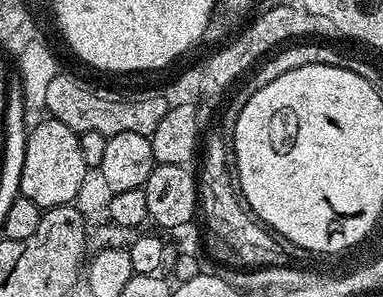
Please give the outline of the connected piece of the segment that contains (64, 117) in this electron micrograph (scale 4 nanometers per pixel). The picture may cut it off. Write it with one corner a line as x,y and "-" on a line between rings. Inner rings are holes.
58,71
55,79
47,87
47,103
44,112
59,123
67,123
78,135
87,131
99,131
104,137
114,137
123,131
135,131
149,137
159,127
163,115
169,110
168,99
164,92
157,93
116,93
101,85
88,85
73,73

